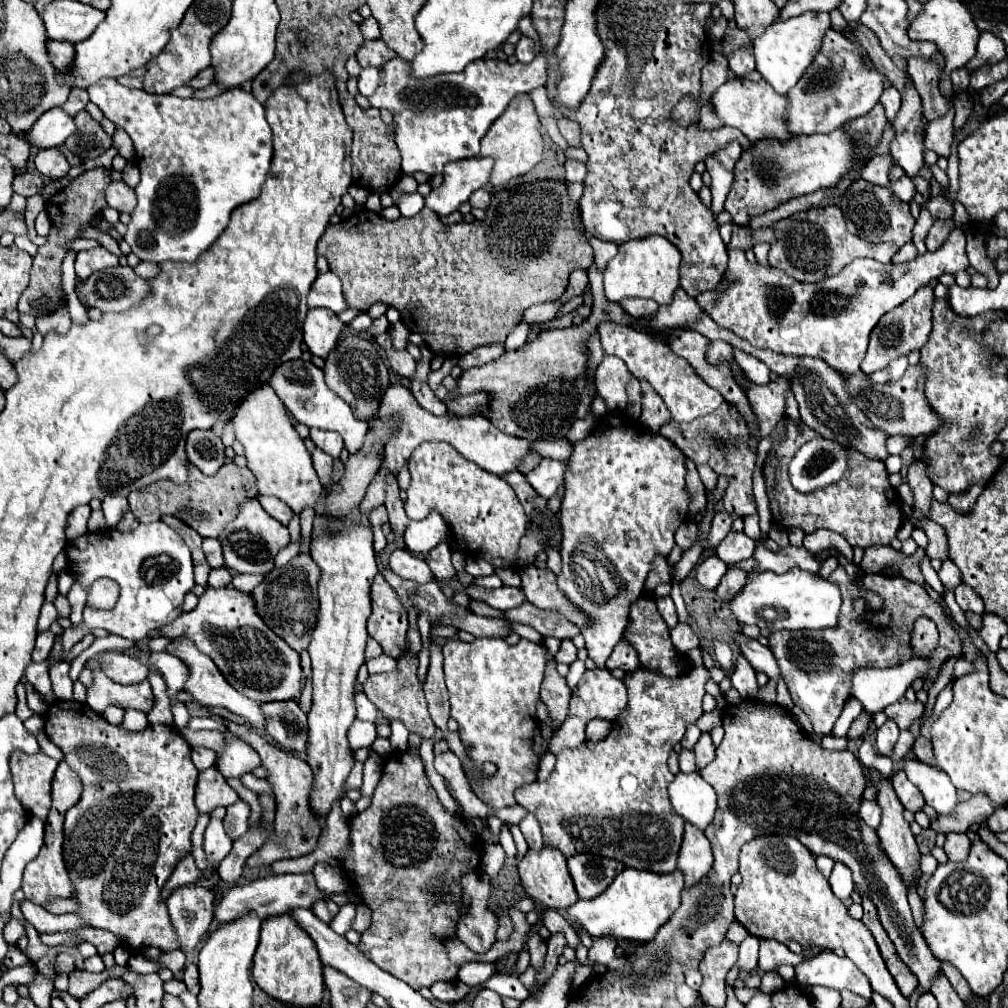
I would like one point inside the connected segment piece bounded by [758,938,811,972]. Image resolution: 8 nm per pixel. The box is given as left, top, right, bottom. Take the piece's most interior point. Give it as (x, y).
(772, 954)

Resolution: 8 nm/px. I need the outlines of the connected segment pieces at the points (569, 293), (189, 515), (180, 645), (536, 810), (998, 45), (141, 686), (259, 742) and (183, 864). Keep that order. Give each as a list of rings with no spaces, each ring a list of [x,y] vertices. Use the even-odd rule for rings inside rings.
[[[574,270],[574,274],[570,276],[566,292],[560,298],[556,298],[554,302],[562,302],[562,304],[570,302],[574,296],[582,296],[586,286],[588,286],[588,274],[586,274],[586,270]]]
[[[228,462],[214,476],[204,476],[198,468],[194,468],[194,464],[190,464],[188,480],[184,484],[176,484],[172,480],[158,480],[150,486],[134,490],[128,496],[128,502],[132,514],[142,524],[160,520],[162,514],[172,514],[186,522],[190,528],[194,528],[202,538],[218,538],[222,526],[226,526],[226,522],[230,522],[230,518],[238,514],[238,504],[244,498],[256,496],[258,494],[254,490],[254,476],[250,474],[250,470],[240,468],[234,462]]]
[[[176,638],[176,640],[170,640],[170,644],[166,646],[166,652],[180,658],[186,668],[188,668],[188,680],[186,680],[186,686],[184,690],[190,692],[194,696],[196,702],[200,702],[202,706],[222,706],[226,710],[230,710],[232,714],[238,714],[242,718],[246,718],[250,722],[252,728],[258,728],[258,730],[264,730],[264,722],[262,722],[262,712],[260,712],[260,704],[238,694],[220,674],[220,670],[216,668],[216,664],[202,652],[198,652],[196,644],[190,640],[190,638]]]
[[[706,666],[692,668],[686,676],[674,680],[662,678],[650,670],[634,670],[624,676],[622,682],[626,686],[628,703],[616,718],[612,732],[600,742],[582,742],[582,746],[574,750],[564,750],[556,756],[556,770],[546,782],[526,784],[514,794],[516,802],[538,818],[544,846],[558,848],[566,858],[574,854],[600,854],[638,870],[662,874],[676,870],[684,818],[674,812],[666,794],[666,786],[674,778],[666,766],[666,760],[674,744],[682,740],[686,728],[702,716],[702,696],[706,694],[704,686],[708,680],[710,672]]]
[[[982,32],[980,34],[980,40],[978,40],[978,52],[976,56],[966,64],[968,70],[976,70],[984,64],[996,64],[1000,60],[1006,58],[1006,50],[1004,50],[1004,42],[1000,38],[994,38],[994,34],[986,34]]]
[[[94,670],[94,684],[88,688],[86,704],[96,712],[104,714],[104,710],[112,706],[120,706],[124,710],[140,710],[148,714],[152,710],[152,688],[148,680],[138,684],[116,684],[114,680],[106,678],[102,670]]]
[[[224,722],[224,724],[234,736],[242,738],[246,744],[250,744],[260,754],[262,766],[268,770],[268,782],[272,782],[274,794],[276,794],[276,822],[274,822],[274,826],[276,826],[276,836],[280,838],[280,842],[268,840],[258,852],[254,852],[246,860],[246,868],[268,866],[268,864],[282,860],[282,858],[296,858],[296,856],[310,854],[316,848],[316,842],[318,842],[318,836],[320,836],[320,826],[314,820],[314,816],[310,812],[310,804],[308,804],[312,782],[314,782],[310,766],[302,758],[288,754],[282,748],[270,744],[264,736],[260,736],[252,728],[246,728],[246,726],[236,724],[236,722]]]
[[[192,854],[184,856],[184,858],[180,860],[180,864],[176,866],[176,870],[174,870],[174,874],[172,874],[172,878],[170,878],[170,882],[162,888],[162,896],[160,896],[162,902],[166,902],[168,896],[170,896],[176,888],[188,886],[188,884],[192,884],[192,882],[198,882],[198,878],[200,878],[200,870],[196,868]]]

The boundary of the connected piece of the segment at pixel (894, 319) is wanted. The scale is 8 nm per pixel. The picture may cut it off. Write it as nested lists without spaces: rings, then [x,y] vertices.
[[[922,286],[920,290],[916,290],[916,294],[912,298],[908,298],[902,306],[890,310],[890,314],[886,314],[886,318],[880,318],[878,326],[874,326],[872,334],[870,334],[870,344],[868,344],[868,352],[866,358],[862,360],[860,368],[866,374],[872,374],[876,370],[886,368],[894,358],[900,356],[908,356],[912,350],[920,350],[926,340],[928,334],[932,330],[932,288],[930,286]]]

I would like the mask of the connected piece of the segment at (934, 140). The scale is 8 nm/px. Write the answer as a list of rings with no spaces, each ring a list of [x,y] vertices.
[[[952,108],[946,114],[946,118],[940,120],[940,124],[936,124],[936,122],[928,124],[923,118],[924,128],[926,128],[926,140],[924,140],[926,148],[934,150],[942,158],[950,156],[950,144],[952,144],[952,138],[954,138],[952,120],[954,120],[954,110]]]

